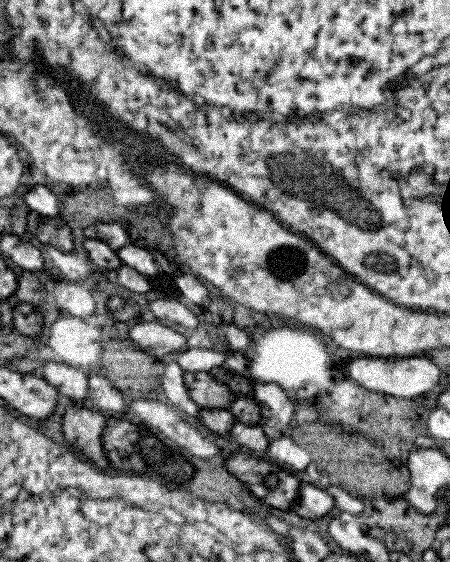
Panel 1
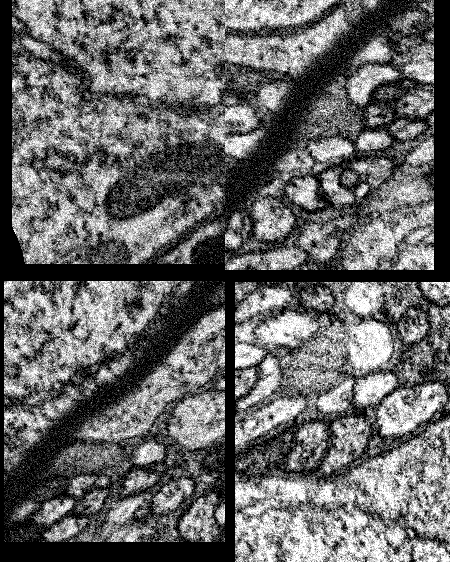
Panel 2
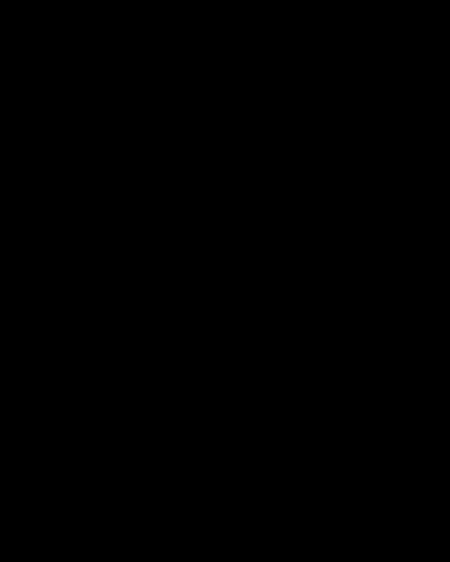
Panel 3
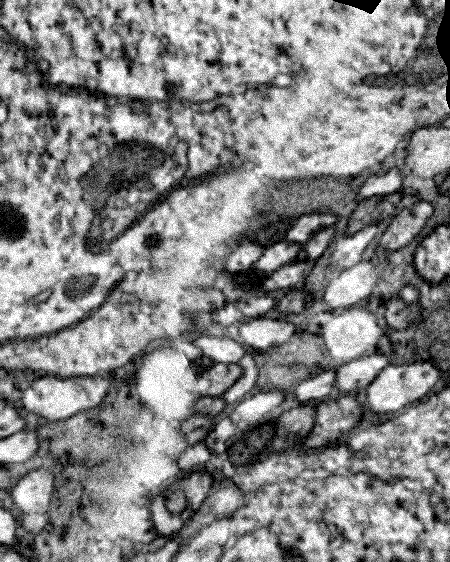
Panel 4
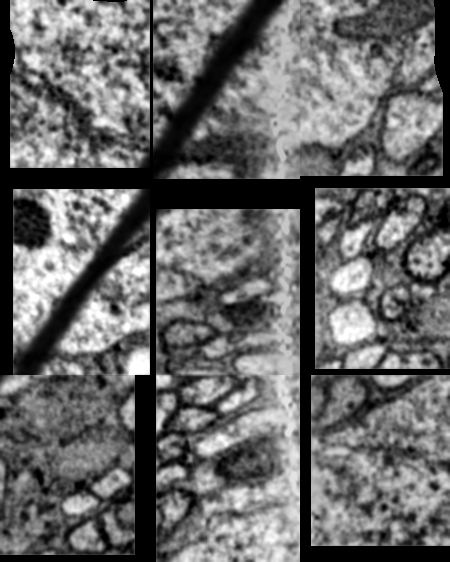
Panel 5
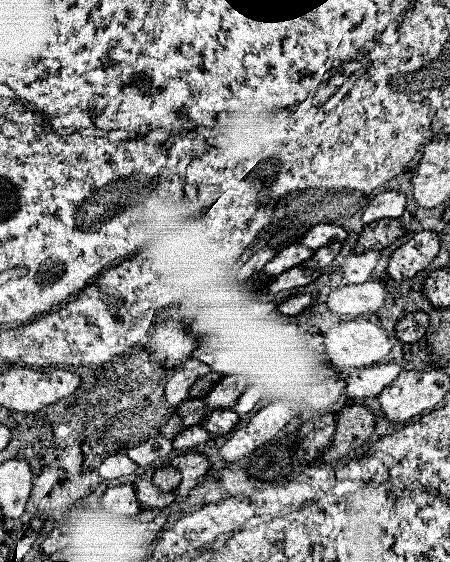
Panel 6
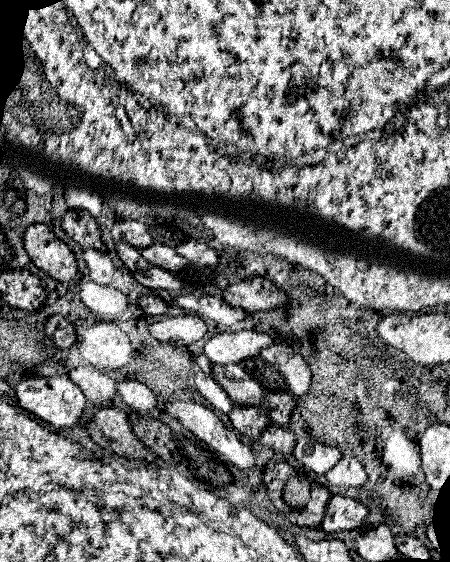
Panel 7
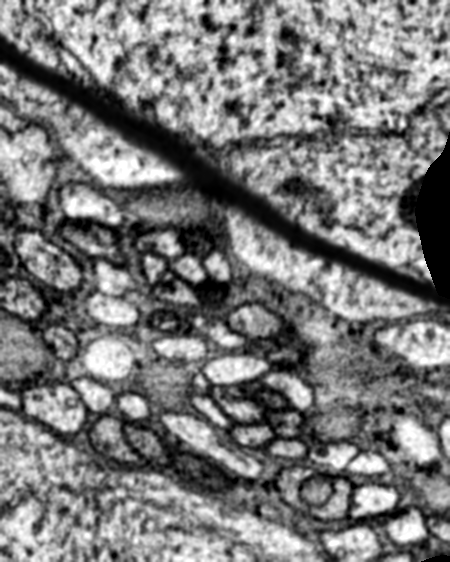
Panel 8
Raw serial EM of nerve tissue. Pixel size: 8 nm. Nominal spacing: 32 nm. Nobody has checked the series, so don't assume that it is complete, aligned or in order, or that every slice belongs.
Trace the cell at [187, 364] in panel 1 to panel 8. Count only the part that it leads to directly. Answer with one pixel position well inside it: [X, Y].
[232, 370]

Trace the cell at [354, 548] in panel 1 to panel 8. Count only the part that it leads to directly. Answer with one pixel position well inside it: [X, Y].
[407, 528]

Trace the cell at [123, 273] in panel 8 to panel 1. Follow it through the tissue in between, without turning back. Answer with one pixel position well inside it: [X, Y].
[70, 266]

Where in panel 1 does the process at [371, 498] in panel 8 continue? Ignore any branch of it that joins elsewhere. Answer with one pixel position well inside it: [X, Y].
[311, 504]

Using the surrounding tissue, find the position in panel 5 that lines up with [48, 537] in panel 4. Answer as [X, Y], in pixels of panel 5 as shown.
[7, 525]

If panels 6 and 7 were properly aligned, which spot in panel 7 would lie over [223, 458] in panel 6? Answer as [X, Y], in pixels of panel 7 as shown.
[246, 465]

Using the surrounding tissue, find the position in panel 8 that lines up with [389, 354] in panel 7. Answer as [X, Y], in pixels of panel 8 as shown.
[383, 360]

